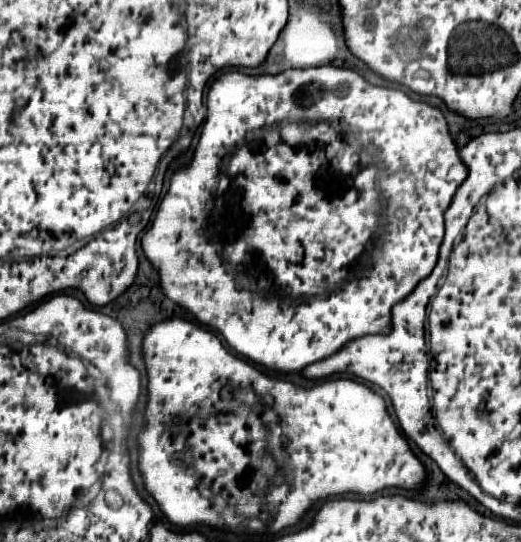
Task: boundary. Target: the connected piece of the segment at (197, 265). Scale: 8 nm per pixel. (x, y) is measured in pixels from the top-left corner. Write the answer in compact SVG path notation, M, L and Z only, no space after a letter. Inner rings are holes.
M323 65L323 67L311 67L311 69L287 69L287 71L281 71L281 73L277 73L277 75L255 75L255 77L253 77L253 75L245 75L245 73L239 73L239 71L227 71L227 73L223 73L223 75L219 75L219 77L217 77L217 79L215 79L215 81L213 81L213 85L211 85L211 91L209 91L209 93L207 93L207 121L205 121L205 123L203 123L203 129L201 129L201 137L199 137L199 145L197 145L197 149L195 149L195 151L193 151L193 157L191 157L191 161L189 161L189 163L187 163L187 165L183 165L183 167L179 167L179 169L177 169L177 171L175 171L175 173L173 173L173 175L171 175L171 183L169 183L169 190L168 190L168 191L167 191L167 195L165 195L165 197L163 197L163 201L161 201L161 205L159 205L159 209L157 209L157 215L155 215L155 219L153 219L153 223L151 223L151 227L149 227L149 229L147 229L147 231L145 231L145 235L143 235L143 237L141 237L141 247L143 247L143 253L145 253L145 257L147 257L147 259L149 259L149 263L151 263L151 265L153 265L153 269L155 269L155 271L157 271L157 273L159 273L159 285L161 285L161 291L163 291L163 295L165 295L165 297L167 297L167 299L169 299L169 301L171 301L171 303L175 303L175 305L179 305L179 307L183 307L183 309L185 309L185 311L189 311L189 313L191 313L191 315L193 315L193 317L195 317L195 319L197 319L197 321L199 321L199 323L203 323L203 325L209 325L209 327L213 327L213 329L217 329L217 331L219 331L219 333L221 333L221 335L223 335L223 337L225 337L225 341L227 341L227 343L229 343L229 345L231 345L231 349L235 349L235 351L237 351L237 353L241 353L241 355L245 355L245 357L247 357L247 359L251 359L251 361L257 361L257 363L259 363L259 365L263 365L263 367L267 367L267 369L273 369L273 371L277 371L277 373L295 373L295 371L301 371L301 369L303 369L303 367L307 367L307 365L311 365L311 363L317 363L317 361L321 361L321 359L327 359L327 357L331 357L331 355L333 355L333 353L337 353L337 351L341 351L341 349L343 349L343 347L345 347L345 345L347 345L347 343L349 343L349 341L355 341L355 339L359 339L359 337L365 337L365 335L389 335L389 333L391 333L391 309L393 309L393 305L395 305L395 303L401 303L401 301L403 301L403 299L407 299L407 295L411 295L411 293L413 293L413 289L415 289L415 287L417 287L417 285L419 285L419 281L421 281L421 279L425 279L425 277L427 277L427 275L429 275L429 273L431 273L431 271L433 271L433 267L435 267L435 265L437 265L437 257L439 257L439 247L441 247L441 241L443 241L443 235L445 235L445 219L443 219L443 215L445 215L445 211L447 211L447 207L449 207L449 205L451 205L451 201L453 201L453 197L455 197L455 193L457 193L457 189L459 189L459 187L461 187L461 183L463 183L463 181L465 181L465 179L467 179L467 165L465 165L465 163L463 163L463 159L461 159L461 157L459 157L459 147L457 147L457 143L455 143L455 141L453 141L453 137L451 137L451 133L449 133L449 125L447 125L447 121L445 121L445 117L443 117L443 113L441 113L441 111L439 111L439 109L437 109L437 107L433 107L433 105L429 105L429 103L423 103L423 101L415 101L415 99L411 99L411 97L409 97L409 95L407 95L407 93L403 93L403 91L399 91L399 89L391 89L391 87L381 87L381 85L373 85L373 83L369 83L369 81L365 81L365 79L363 79L363 77L361 77L361 75L359 75L359 73L355 73L355 71L351 71L351 69L343 69L343 67L333 67L333 65ZM383 199L387 199L387 205L385 205L385 209L383 209L383 217L381 217L381 203L383 203ZM208 215L209 215L209 225L207 225L207 235L209 235L209 237L207 237L207 236L205 236L205 235L204 235L204 234L203 234L203 232L202 232L202 229L203 229L203 225L204 225L204 227L205 227L205 226L206 226L206 223L207 223L207 218L208 218ZM375 236L381 236L381 241L379 241L379 246L378 246L378 247L376 247L376 248L375 248L375 245L377 245L377 243L375 243ZM223 261L225 261L225 263L227 263L227 267L229 267L229 269L233 269L233 271L241 271L241 275L243 275L243 277L245 277L245 281L249 281L249 289L251 289L251 291L249 291L249 289L243 289L243 287L241 287L241 285L239 285L239 284L238 284L238 283L237 283L237 282L236 282L236 279L235 279L235 275L234 275L234 274L232 274L232 273L230 273L230 272L228 272L228 271L227 271L227 268L226 268L226 266L225 266L225 264L224 264L224 262L223 262Z

